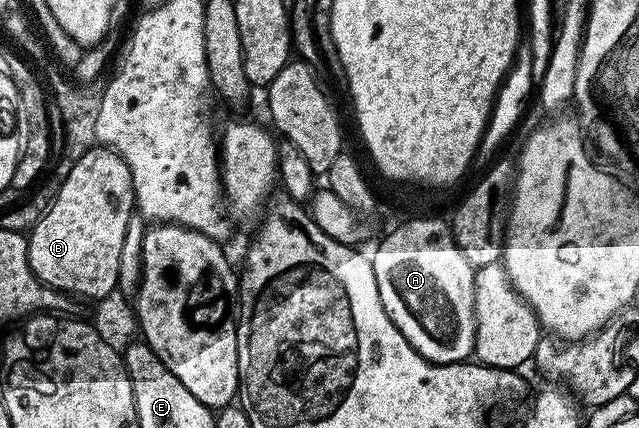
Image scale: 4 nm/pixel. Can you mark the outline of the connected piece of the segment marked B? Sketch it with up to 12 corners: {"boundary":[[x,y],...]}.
{"boundary":[[112,148],[72,163],[30,229],[47,287],[91,302],[119,286],[135,191]]}

